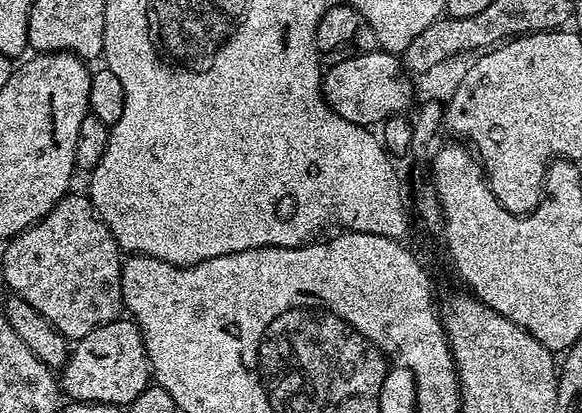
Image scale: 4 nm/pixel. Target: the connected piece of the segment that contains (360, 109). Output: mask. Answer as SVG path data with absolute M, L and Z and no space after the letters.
M376 51L373 53L356 52L352 56L337 62L323 75L323 97L327 100L328 107L337 111L337 115L341 115L341 119L349 119L349 123L357 123L364 127L375 127L386 121L388 117L402 114L407 111L407 108L408 110L412 108L411 85L406 81L408 78L405 76L404 66L396 54Z

